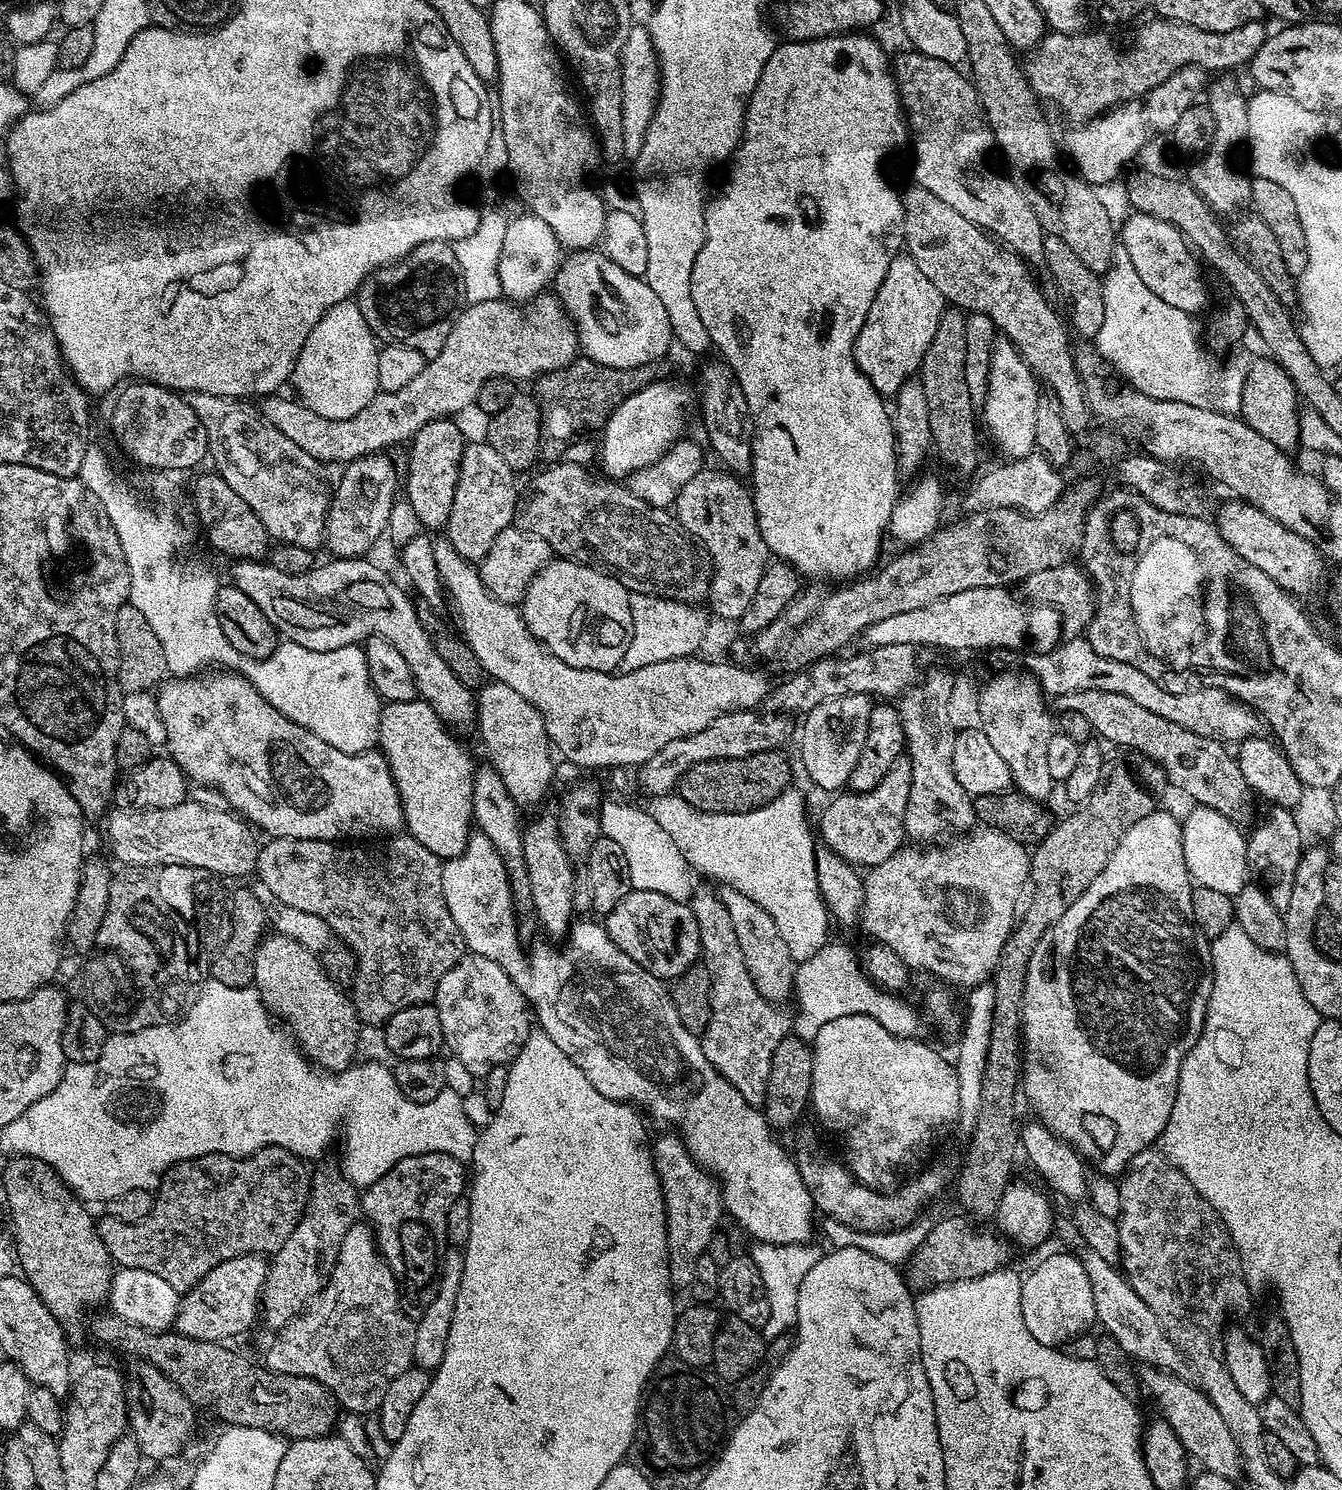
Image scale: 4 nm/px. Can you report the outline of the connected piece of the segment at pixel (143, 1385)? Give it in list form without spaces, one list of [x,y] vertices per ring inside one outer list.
[[[133,1363],[133,1368],[126,1372],[124,1399],[126,1401],[126,1424],[130,1435],[140,1447],[141,1457],[152,1460],[172,1460],[192,1440],[196,1432],[195,1404],[178,1390],[166,1374],[162,1374],[152,1364]]]

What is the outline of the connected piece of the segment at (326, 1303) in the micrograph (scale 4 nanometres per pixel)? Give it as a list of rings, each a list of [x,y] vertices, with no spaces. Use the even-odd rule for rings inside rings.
[[[358,1222],[354,1226],[350,1226],[350,1231],[346,1233],[346,1238],[342,1242],[342,1250],[338,1254],[338,1262],[334,1266],[334,1270],[330,1274],[330,1278],[326,1282],[326,1286],[316,1296],[316,1299],[304,1309],[300,1315],[295,1316],[292,1321],[282,1329],[275,1333],[276,1336],[272,1340],[272,1345],[268,1348],[268,1361],[266,1367],[269,1372],[281,1372],[282,1374],[290,1374],[291,1376],[305,1376],[311,1380],[318,1381],[322,1386],[326,1386],[335,1396],[337,1405],[341,1409],[347,1410],[349,1413],[375,1413],[380,1407],[383,1396],[390,1386],[390,1382],[394,1382],[394,1378],[398,1378],[398,1374],[402,1374],[406,1369],[413,1367],[412,1359],[414,1358],[414,1330],[416,1325],[411,1316],[404,1313],[404,1309],[400,1303],[400,1287],[396,1284],[394,1274],[390,1270],[390,1266],[384,1261],[384,1255],[380,1252],[379,1246],[376,1244],[376,1237],[369,1225],[364,1222]]]

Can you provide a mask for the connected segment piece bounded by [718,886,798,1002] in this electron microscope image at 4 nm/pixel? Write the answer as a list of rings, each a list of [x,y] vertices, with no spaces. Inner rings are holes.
[[[724,886],[719,889],[718,895],[734,922],[734,934],[738,934],[738,946],[742,946],[746,970],[750,970],[750,978],[762,998],[773,1002],[784,1002],[787,996],[789,999],[794,992],[798,964],[782,938],[782,930],[778,930],[777,923],[766,910],[738,890]]]

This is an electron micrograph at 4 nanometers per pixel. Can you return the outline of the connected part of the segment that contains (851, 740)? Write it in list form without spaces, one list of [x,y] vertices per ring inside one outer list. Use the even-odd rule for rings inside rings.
[[[862,694],[835,696],[832,700],[814,706],[803,719],[804,729],[800,732],[800,760],[808,776],[828,794],[843,789],[851,781],[854,766],[862,754],[866,742],[868,722],[866,714],[872,709],[873,701]]]

